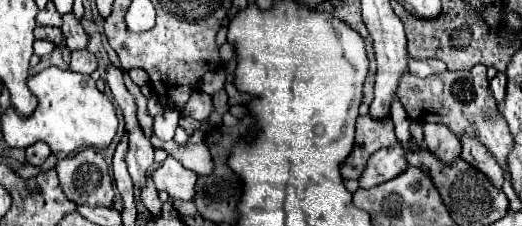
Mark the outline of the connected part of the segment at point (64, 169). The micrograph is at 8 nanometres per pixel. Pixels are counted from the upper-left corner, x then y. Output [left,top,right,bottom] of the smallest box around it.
[55,147,113,207]

